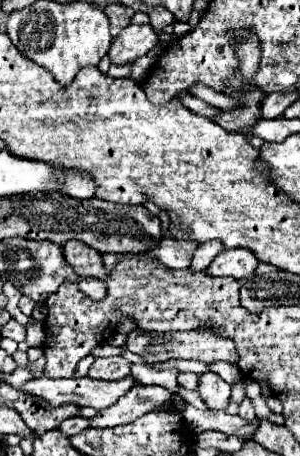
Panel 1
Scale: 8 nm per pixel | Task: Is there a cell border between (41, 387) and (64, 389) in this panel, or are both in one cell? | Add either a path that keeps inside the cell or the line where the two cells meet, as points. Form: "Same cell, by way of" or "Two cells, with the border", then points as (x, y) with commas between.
Same cell, by way of (53, 386)

